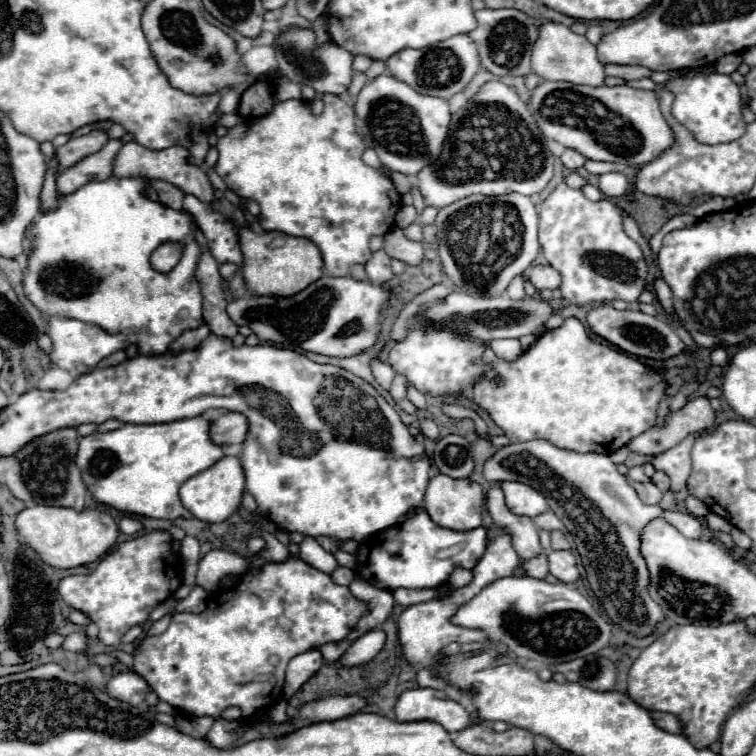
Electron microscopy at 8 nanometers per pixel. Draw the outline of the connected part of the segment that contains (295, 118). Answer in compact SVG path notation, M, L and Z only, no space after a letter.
M324 94L324 112L318 116L312 114L306 100L276 102L272 112L262 120L240 122L234 126L218 140L216 150L216 174L238 196L260 204L260 226L264 230L276 230L288 236L312 240L322 252L328 276L350 276L350 268L354 264L364 266L372 256L370 238L386 234L394 226L394 216L400 210L402 196L394 188L390 176L362 162L366 146L356 134L354 108L340 96Z

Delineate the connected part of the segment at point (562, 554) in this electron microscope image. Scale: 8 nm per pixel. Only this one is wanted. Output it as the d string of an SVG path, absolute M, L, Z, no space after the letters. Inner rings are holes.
M570 550L548 552L548 566L550 566L550 574L560 582L576 582L580 578L578 562Z

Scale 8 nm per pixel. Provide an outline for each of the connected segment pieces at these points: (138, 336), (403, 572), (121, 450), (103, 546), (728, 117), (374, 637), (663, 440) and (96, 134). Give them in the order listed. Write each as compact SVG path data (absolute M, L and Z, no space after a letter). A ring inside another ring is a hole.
M118 178L90 180L70 196L60 196L54 210L42 212L28 228L32 252L28 254L28 270L24 276L26 298L42 310L48 336L54 342L50 360L74 376L90 372L102 358L126 350L130 344L138 346L144 356L164 354L168 346L184 332L203 323L202 290L195 278L200 244L194 238L194 218L186 210L174 210L146 196L150 182L146 178ZM164 242L182 244L180 262L166 274L152 270L150 256Z
M426 510L414 514L400 526L386 528L376 536L364 540L358 550L358 576L370 584L396 588L438 588L456 568L474 568L488 546L488 532L480 526L470 532L454 532L434 524Z
M194 416L166 424L124 424L106 434L80 438L76 464L98 502L130 514L174 521L193 517L178 498L180 484L208 470L222 456L222 446L210 440L210 420Z
M36 504L18 514L16 526L26 544L32 546L46 564L62 570L98 562L120 536L116 520L100 508L84 508L82 512L78 512L74 508Z
M696 74L692 78L680 76L668 80L664 86L674 94L672 116L682 126L686 126L700 142L704 144L732 142L746 132L746 122L742 118L742 94L730 76L726 74L710 74L710 76ZM696 112L702 118L696 118Z
M370 630L364 636L360 636L340 658L342 666L362 666L370 662L384 646L386 634L382 630Z
M694 398L694 400L686 402L686 406L682 406L680 410L668 412L664 418L664 426L648 428L646 432L642 432L634 440L630 440L630 444L626 444L626 448L630 452L644 454L644 456L662 454L662 452L674 448L676 444L680 444L688 434L712 428L714 418L716 418L716 412L710 406L710 400Z
M92 130L84 136L70 138L64 146L56 148L56 156L58 156L62 168L70 168L76 162L80 162L82 158L86 158L88 154L98 152L106 142L108 142L108 132L106 130Z

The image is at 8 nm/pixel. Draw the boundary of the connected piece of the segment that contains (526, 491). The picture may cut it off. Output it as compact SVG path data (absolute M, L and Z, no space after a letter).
M502 482L500 488L502 488L504 496L506 496L508 510L518 514L518 516L534 518L534 516L538 516L538 514L548 510L546 498L538 490L526 486L526 484L520 484L520 482Z

